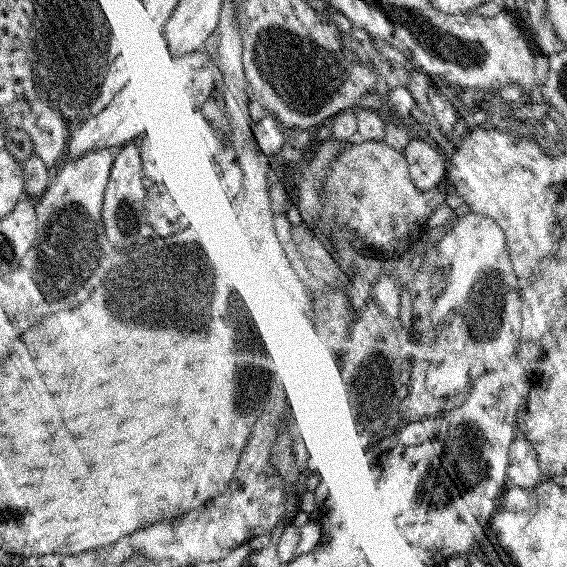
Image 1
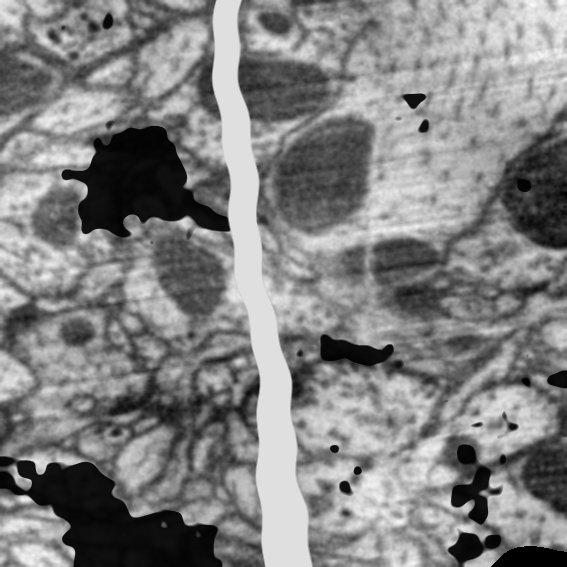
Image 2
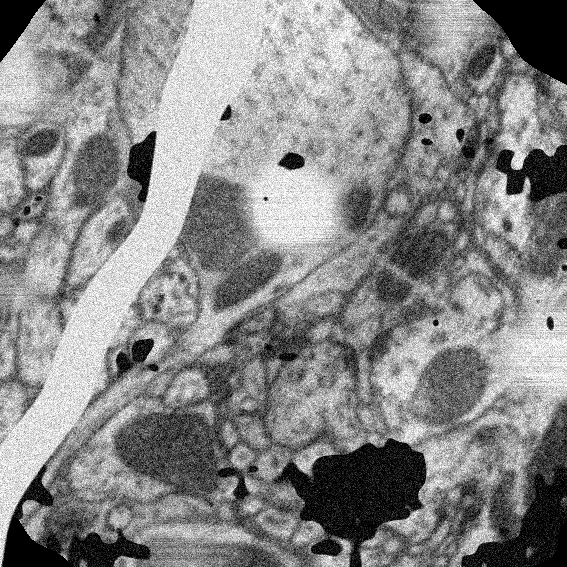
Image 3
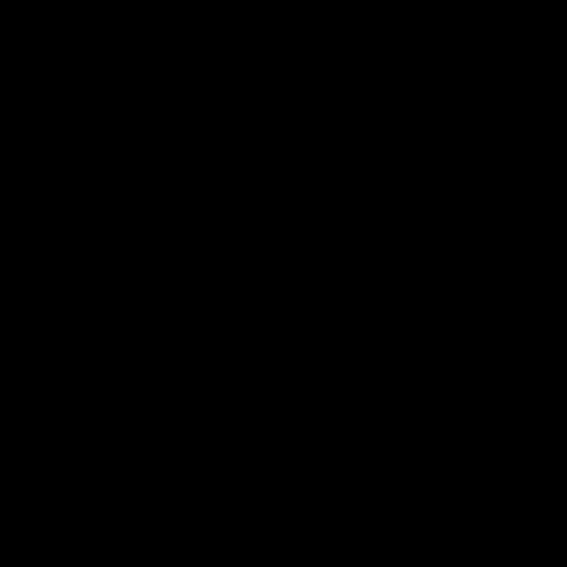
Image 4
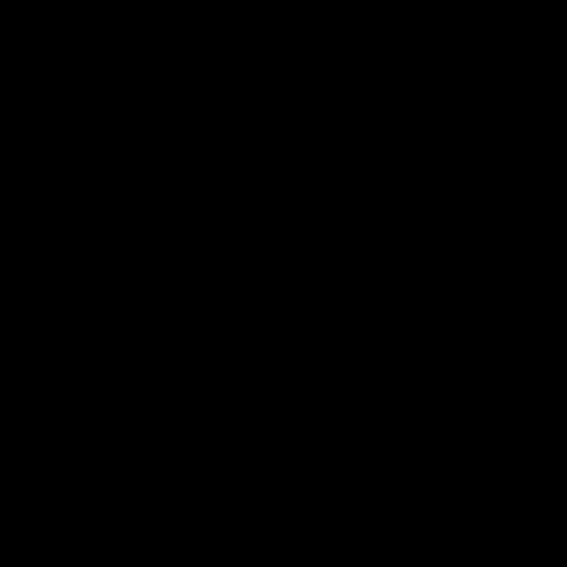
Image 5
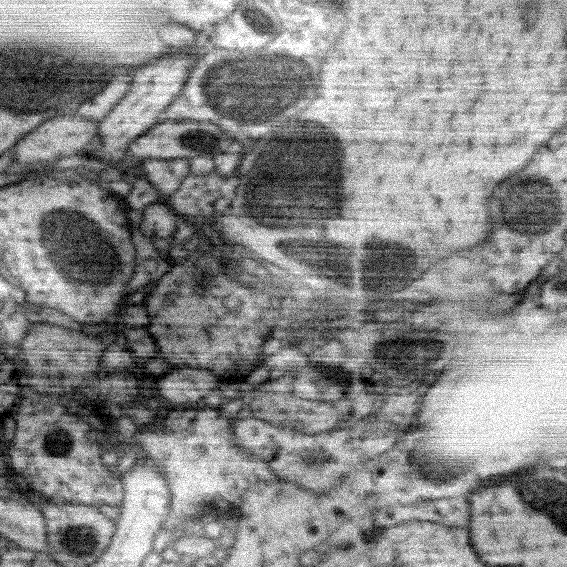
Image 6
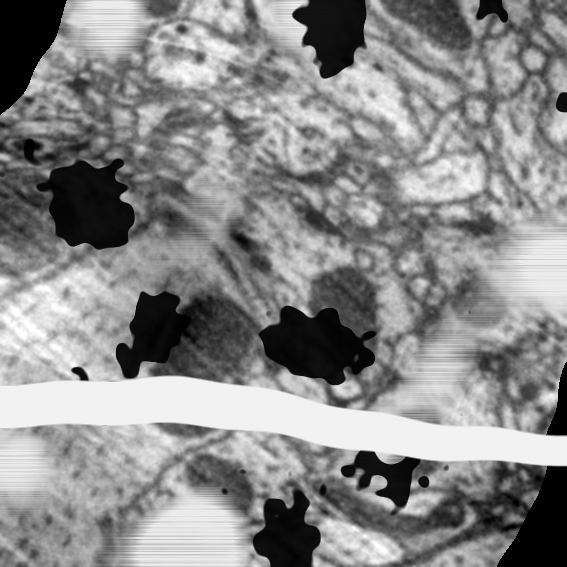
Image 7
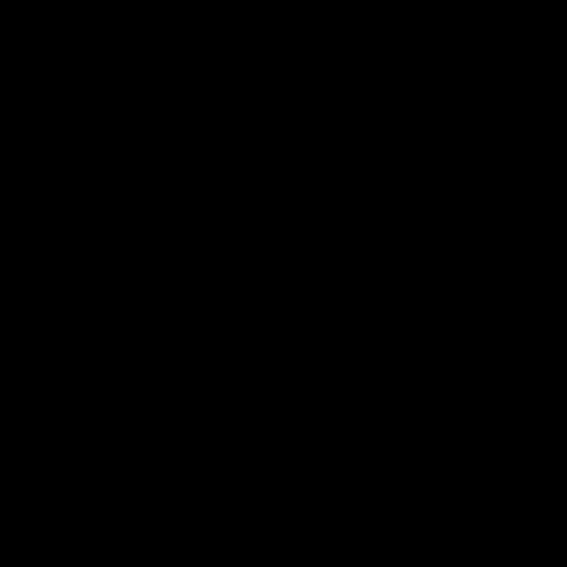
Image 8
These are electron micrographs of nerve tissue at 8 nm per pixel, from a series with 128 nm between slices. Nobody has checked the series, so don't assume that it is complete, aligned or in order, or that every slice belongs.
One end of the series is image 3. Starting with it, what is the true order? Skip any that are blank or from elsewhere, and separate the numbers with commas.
3, 1, 6, 2, 7

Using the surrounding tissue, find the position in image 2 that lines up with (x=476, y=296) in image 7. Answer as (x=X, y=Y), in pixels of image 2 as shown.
(x=90, y=342)

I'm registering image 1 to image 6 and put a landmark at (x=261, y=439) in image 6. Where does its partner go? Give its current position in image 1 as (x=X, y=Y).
(x=474, y=257)

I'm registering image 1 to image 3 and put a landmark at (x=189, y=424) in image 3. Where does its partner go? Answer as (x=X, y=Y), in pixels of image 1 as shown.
(x=304, y=99)

